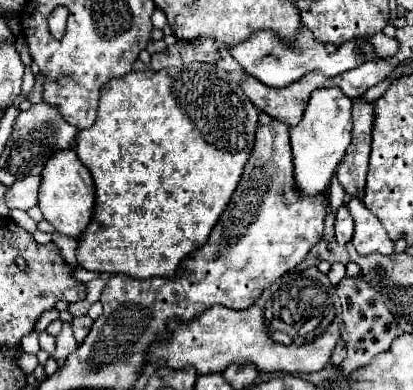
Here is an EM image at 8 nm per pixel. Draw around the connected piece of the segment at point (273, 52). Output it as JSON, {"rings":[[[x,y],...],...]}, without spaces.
{"rings":[[[300,26],[300,30],[298,30],[292,44],[282,42],[280,36],[276,32],[272,32],[272,30],[258,30],[254,34],[250,34],[238,46],[232,46],[228,50],[240,62],[240,66],[244,68],[246,74],[250,74],[250,76],[258,78],[262,84],[274,86],[274,88],[288,86],[288,84],[300,80],[304,74],[308,74],[312,70],[320,70],[326,78],[332,78],[332,76],[338,76],[338,74],[342,74],[346,70],[352,70],[352,68],[364,64],[366,60],[378,60],[374,56],[374,50],[372,50],[370,44],[364,44],[362,54],[358,54],[354,40],[344,42],[334,54],[328,54],[324,44],[314,40],[314,34],[310,30],[306,30],[306,26]]]}

